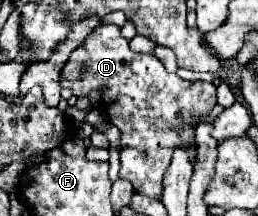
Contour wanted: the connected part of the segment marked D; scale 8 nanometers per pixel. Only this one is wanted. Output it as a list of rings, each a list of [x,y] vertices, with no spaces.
[[[115,25],[97,27],[91,37],[71,53],[61,73],[61,87],[71,89],[75,97],[87,97],[93,91],[101,93],[109,123],[121,131],[119,177],[131,181],[135,191],[151,199],[161,197],[163,175],[177,147],[181,123],[195,121],[217,103],[213,83],[185,81],[177,73],[169,73],[157,57],[135,53]]]

